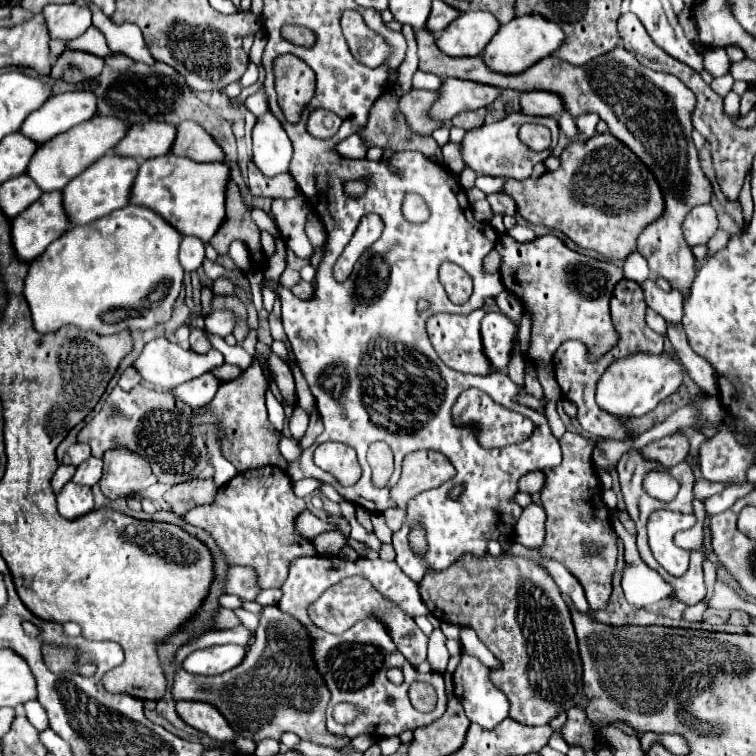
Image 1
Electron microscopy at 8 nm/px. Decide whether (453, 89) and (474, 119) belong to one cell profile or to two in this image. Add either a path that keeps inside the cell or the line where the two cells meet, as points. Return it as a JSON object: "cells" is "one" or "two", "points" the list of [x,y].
{"cells":"two","points":[[449,125],[452,121],[452,118],[455,118],[458,114],[467,111],[479,110],[483,107],[488,108]]}

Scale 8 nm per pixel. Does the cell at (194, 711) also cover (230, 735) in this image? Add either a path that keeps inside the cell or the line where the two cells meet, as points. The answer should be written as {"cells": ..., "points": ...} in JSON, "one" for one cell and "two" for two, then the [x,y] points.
{"cells":"one","points":[[200,720],[225,734]]}

